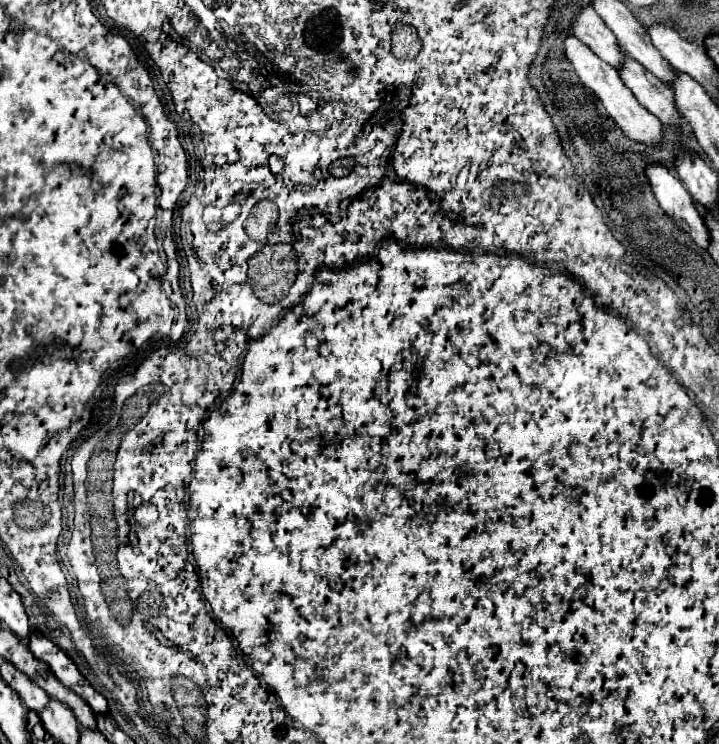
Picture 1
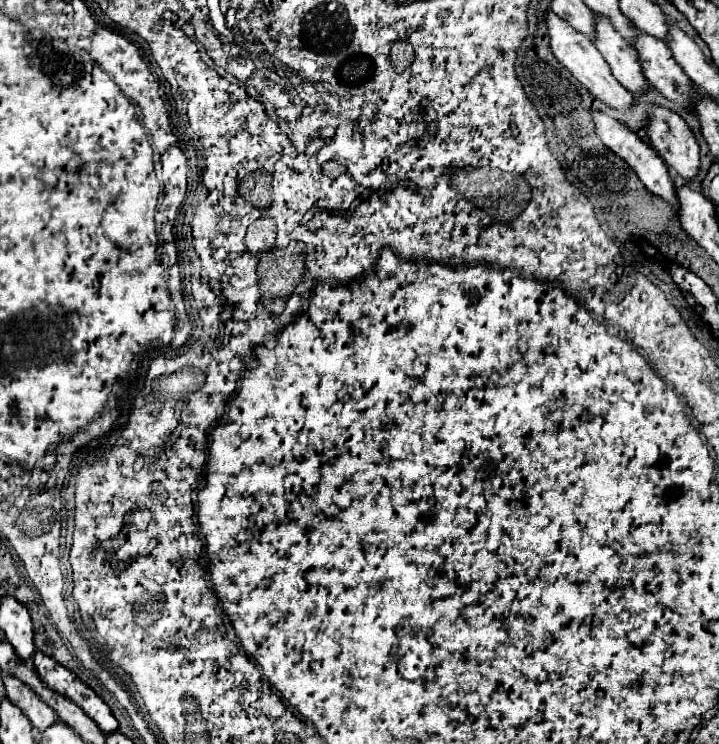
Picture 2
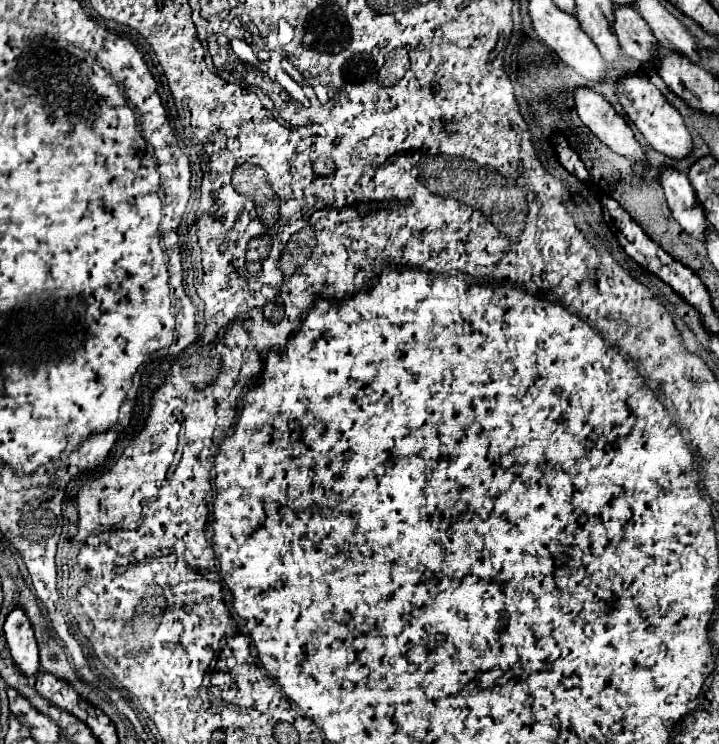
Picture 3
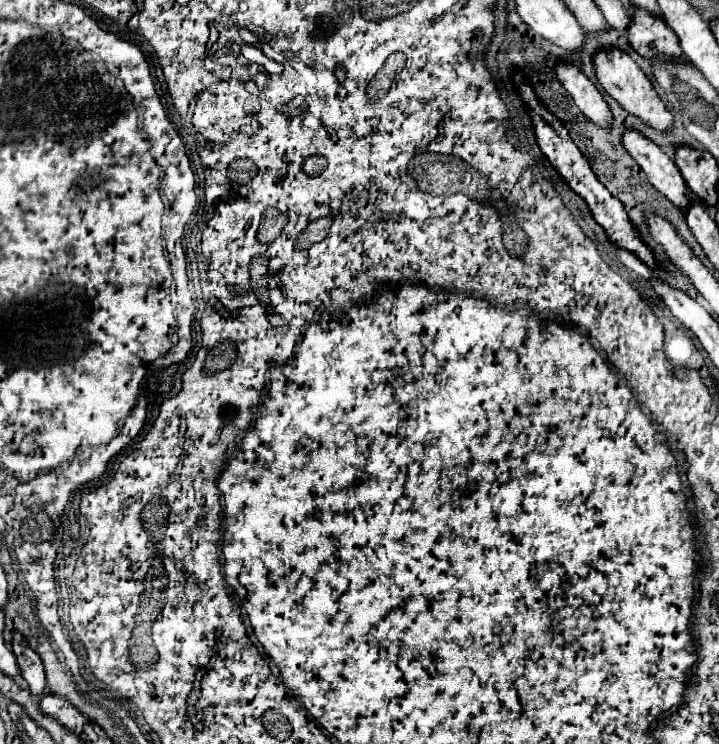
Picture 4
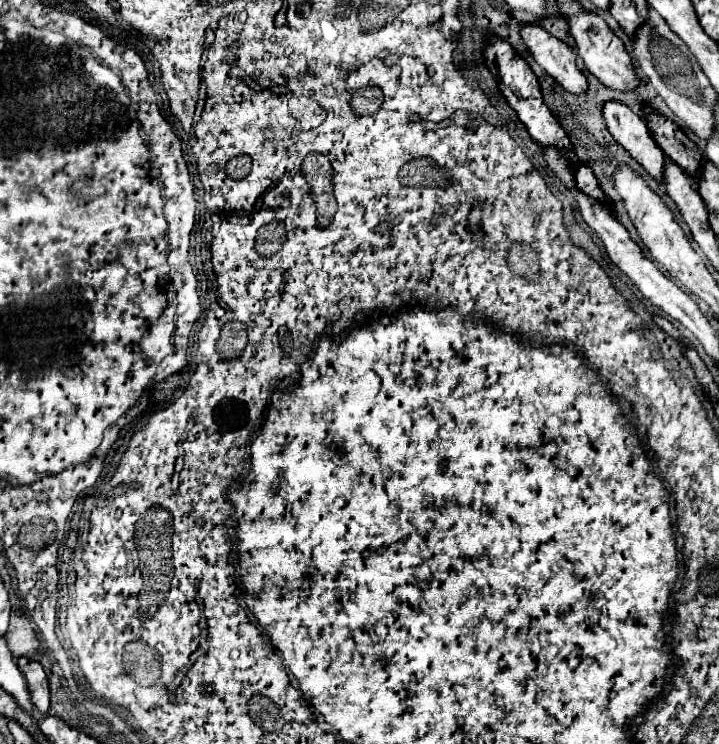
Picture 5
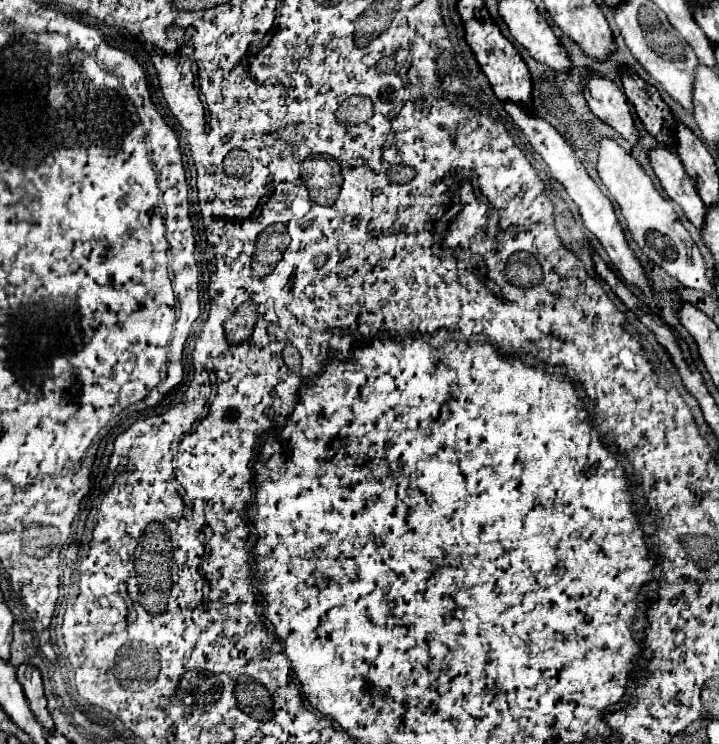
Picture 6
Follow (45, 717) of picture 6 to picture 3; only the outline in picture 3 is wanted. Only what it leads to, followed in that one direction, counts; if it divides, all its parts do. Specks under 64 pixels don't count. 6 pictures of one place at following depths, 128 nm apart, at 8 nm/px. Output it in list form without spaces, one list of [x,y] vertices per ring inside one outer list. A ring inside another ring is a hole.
[[[14,610],[8,614],[4,622],[4,638],[20,672],[28,678],[36,678],[40,674],[38,646],[32,626],[22,610]]]

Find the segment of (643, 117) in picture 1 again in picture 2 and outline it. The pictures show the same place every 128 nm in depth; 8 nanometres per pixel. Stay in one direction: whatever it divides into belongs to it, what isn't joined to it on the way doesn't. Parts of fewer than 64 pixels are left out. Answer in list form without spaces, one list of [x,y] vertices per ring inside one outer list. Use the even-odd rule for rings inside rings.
[[[546,10],[546,26],[548,26],[548,38],[550,38],[550,48],[552,48],[554,56],[560,60],[560,64],[564,64],[572,72],[572,76],[580,84],[584,84],[596,98],[600,98],[608,106],[626,110],[632,104],[632,94],[624,86],[618,84],[618,80],[612,76],[606,60],[602,58],[602,54],[596,50],[594,42],[588,36],[572,30],[572,26],[566,20],[560,20],[560,16],[556,16],[550,10]]]

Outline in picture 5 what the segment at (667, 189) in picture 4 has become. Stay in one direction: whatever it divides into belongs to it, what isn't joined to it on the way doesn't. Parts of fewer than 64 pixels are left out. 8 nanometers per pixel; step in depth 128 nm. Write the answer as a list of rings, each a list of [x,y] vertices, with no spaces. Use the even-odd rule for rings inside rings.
[[[608,100],[602,106],[602,116],[612,138],[656,180],[662,180],[662,166],[666,158],[648,132],[644,118],[634,114],[626,104],[620,104],[618,100]]]

